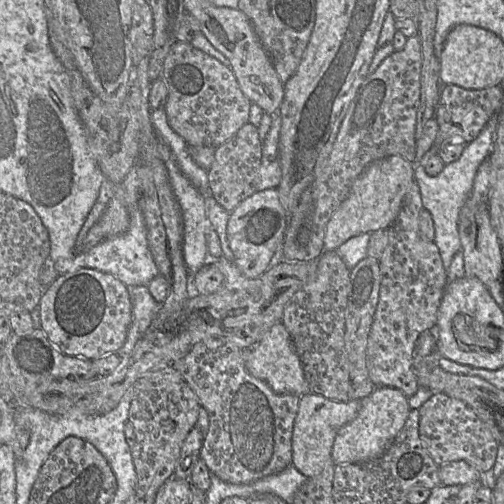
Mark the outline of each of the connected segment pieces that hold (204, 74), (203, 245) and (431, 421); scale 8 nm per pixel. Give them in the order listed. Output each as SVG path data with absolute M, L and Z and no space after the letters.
M190 43L172 44L164 61L162 79L168 91L164 107L168 123L188 147L218 147L249 123L251 102L239 88L231 68Z
M174 161L167 162L167 169L170 184L179 203L183 217L183 257L191 277L203 265L210 263L211 260L218 260L222 256L221 244L218 234L210 227L210 222L205 209L205 196L196 188L190 187L190 181L181 173Z
M434 392L418 410L419 438L438 466L463 460L482 475L489 475L496 461L499 443L464 402L444 393Z

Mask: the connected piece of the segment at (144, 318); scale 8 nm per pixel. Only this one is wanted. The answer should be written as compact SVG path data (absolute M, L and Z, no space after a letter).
M146 285L128 287L128 292L132 318L126 340L118 350L123 358L130 355L137 341L150 329L160 305L154 300Z

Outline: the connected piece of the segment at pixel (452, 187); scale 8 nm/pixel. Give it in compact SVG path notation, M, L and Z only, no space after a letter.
M498 114L489 120L473 141L465 144L460 157L449 164L445 164L438 175L429 176L423 167L418 164L414 167L414 181L419 186L423 208L429 211L432 216L435 228L433 242L439 249L446 270L449 268L453 256L461 251L458 231L459 213L469 197L478 167L485 159L489 158L493 151L497 125Z

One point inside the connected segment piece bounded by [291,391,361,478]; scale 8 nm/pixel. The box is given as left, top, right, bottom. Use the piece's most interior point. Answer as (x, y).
(318, 419)

